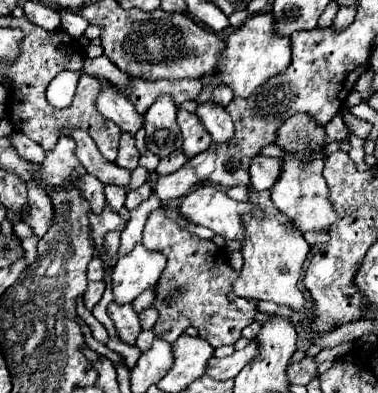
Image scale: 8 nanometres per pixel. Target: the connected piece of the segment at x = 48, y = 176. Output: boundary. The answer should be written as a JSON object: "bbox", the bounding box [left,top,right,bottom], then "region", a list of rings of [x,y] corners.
{"bbox":[39,135,85,185],"region":[[[63,135],[55,143],[53,151],[45,153],[45,159],[39,169],[39,179],[47,185],[59,185],[69,177],[85,175],[85,167],[81,167],[73,149],[75,149],[75,141]]]}

